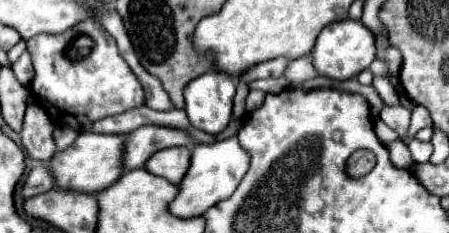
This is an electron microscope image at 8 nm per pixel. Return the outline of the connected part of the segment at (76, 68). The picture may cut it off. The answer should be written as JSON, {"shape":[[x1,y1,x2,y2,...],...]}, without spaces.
{"shape":[[85,20,59,36,35,36,27,42,27,48,35,68,31,92,39,98,37,102,47,104,51,118,65,128,91,132,97,120,143,106,143,86,135,80,135,74,119,56,115,40,107,36,99,22]]}

